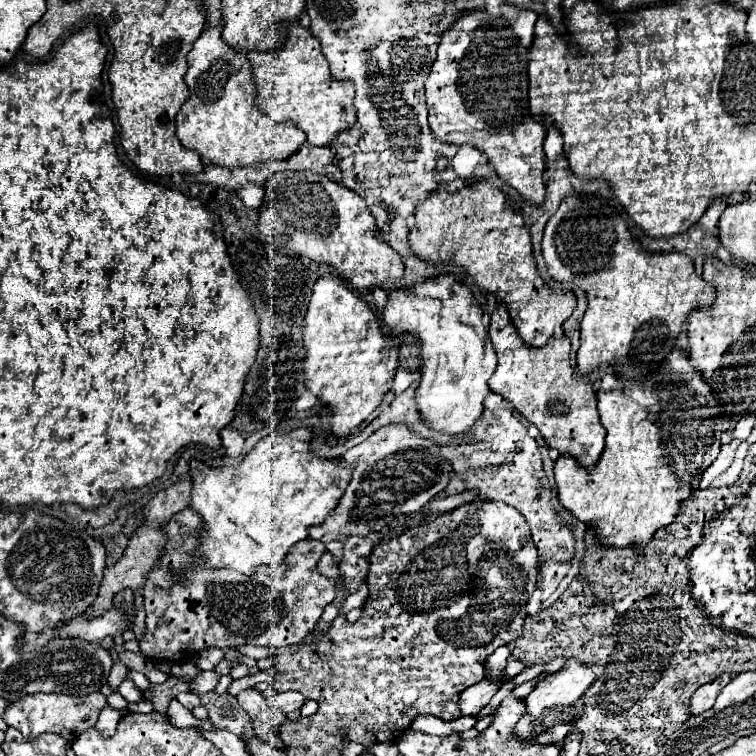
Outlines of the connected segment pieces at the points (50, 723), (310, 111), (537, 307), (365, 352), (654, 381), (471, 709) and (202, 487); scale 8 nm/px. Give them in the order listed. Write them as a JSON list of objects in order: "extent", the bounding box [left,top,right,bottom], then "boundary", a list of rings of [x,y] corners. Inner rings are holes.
[{"extent":[2,691,106,741],"boundary":[[[96,691],[88,695],[66,695],[66,693],[34,693],[20,697],[16,703],[8,705],[4,711],[2,719],[10,725],[16,727],[26,739],[34,739],[42,733],[60,733],[66,741],[74,741],[76,735],[86,731],[88,727],[94,727],[98,721],[100,711],[106,705],[106,697]]]},{"extent":[246,21,356,145],"boundary":[[[298,21],[292,25],[280,23],[272,27],[272,33],[278,33],[278,37],[282,37],[282,47],[276,55],[272,55],[270,51],[251,51],[246,56],[252,61],[252,73],[254,73],[254,81],[258,85],[258,105],[262,107],[262,111],[266,111],[272,119],[276,121],[292,121],[296,123],[308,137],[308,143],[312,145],[328,145],[332,143],[332,139],[352,127],[356,123],[356,107],[354,107],[354,85],[350,81],[336,81],[330,75],[328,69],[328,61],[322,55],[320,49],[320,41],[312,35],[312,31],[308,27],[302,27]]]},{"extent":[410,179,576,347],"boundary":[[[484,179],[456,193],[446,193],[446,191],[432,193],[416,213],[416,223],[410,229],[410,245],[422,261],[454,263],[464,267],[484,293],[494,293],[496,301],[506,305],[520,337],[534,347],[542,347],[554,335],[554,329],[560,327],[576,309],[576,295],[572,291],[550,289],[540,277],[536,269],[536,259],[532,253],[530,231],[524,223],[522,213],[512,209],[506,201],[506,195]]]},{"extent":[304,273,400,439],"boundary":[[[328,273],[314,285],[306,315],[304,345],[308,351],[304,359],[306,389],[328,403],[332,411],[332,433],[336,439],[346,439],[352,429],[374,413],[392,389],[400,341],[394,337],[388,339],[382,333],[370,305],[338,273]]]},{"extent":[554,355,730,547],"boundary":[[[668,355],[660,367],[662,369],[656,369],[644,381],[626,383],[620,383],[613,367],[604,369],[597,392],[600,421],[607,432],[600,461],[594,467],[578,467],[574,457],[560,455],[554,465],[560,503],[580,521],[588,523],[596,531],[596,539],[602,545],[646,547],[660,527],[670,525],[678,513],[680,503],[690,497],[692,487],[696,487],[702,473],[718,457],[722,445],[720,437],[730,425],[730,421],[720,415],[724,413],[720,399],[716,399],[712,387],[702,377],[696,377],[696,367],[690,365],[686,355]],[[668,411],[680,411],[680,417],[658,417]]]},{"extent":[460,675,508,715],"boundary":[[[486,675],[482,681],[468,687],[466,691],[462,691],[462,695],[460,695],[460,711],[462,711],[462,715],[478,715],[490,703],[490,699],[502,687],[504,681],[508,681],[506,675],[500,675],[498,679]]]},{"extent":[190,427,352,575],"boundary":[[[300,427],[284,435],[264,437],[236,467],[214,469],[201,462],[194,465],[190,471],[194,483],[190,507],[206,521],[200,531],[200,555],[208,565],[232,567],[244,575],[252,575],[260,565],[278,567],[290,549],[308,537],[310,527],[324,523],[326,517],[336,511],[338,501],[352,479],[352,469],[340,467],[340,457],[318,457],[312,449],[312,437],[312,429]]]}]

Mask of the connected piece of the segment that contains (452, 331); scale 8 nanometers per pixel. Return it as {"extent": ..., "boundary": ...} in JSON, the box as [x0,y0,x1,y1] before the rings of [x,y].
{"extent":[384,273,496,433],"boundary":[[[452,273],[428,277],[408,291],[396,289],[388,295],[384,323],[390,329],[408,329],[420,341],[422,381],[416,389],[416,405],[434,431],[464,433],[484,411],[482,401],[490,393],[488,379],[496,369],[496,353],[482,315],[476,295]]]}

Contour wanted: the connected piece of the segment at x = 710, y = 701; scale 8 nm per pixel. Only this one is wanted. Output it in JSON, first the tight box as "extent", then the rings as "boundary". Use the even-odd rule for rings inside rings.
{"extent":[690,673,732,715],"boundary":[[[722,673],[720,677],[716,677],[714,681],[702,685],[696,689],[696,693],[692,695],[692,705],[690,705],[690,713],[692,715],[698,715],[698,713],[704,713],[708,709],[712,709],[716,697],[720,695],[720,691],[724,689],[724,685],[728,685],[732,679],[730,673]]]}

